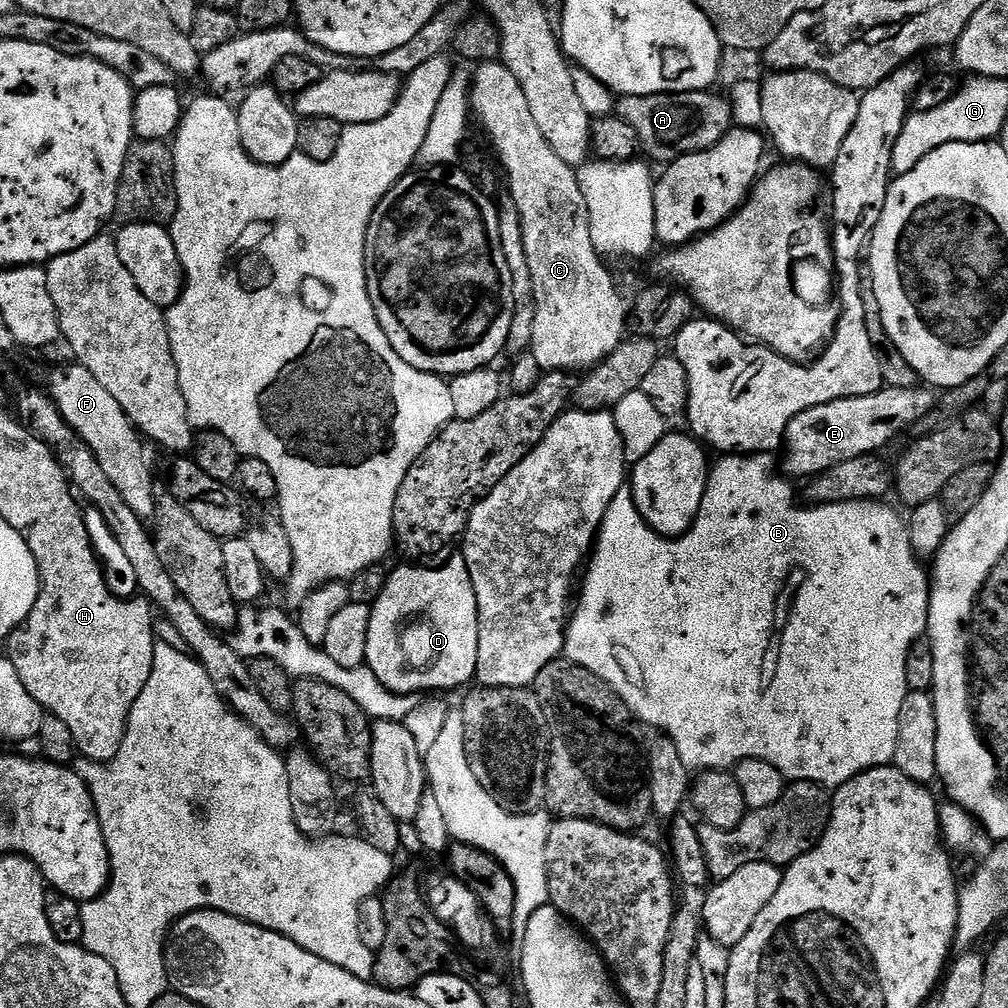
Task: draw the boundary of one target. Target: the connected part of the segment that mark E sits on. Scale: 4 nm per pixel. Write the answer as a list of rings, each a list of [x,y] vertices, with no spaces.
[[[917,386],[914,388],[880,388],[874,394],[865,396],[851,396],[834,402],[826,402],[822,406],[810,406],[810,410],[802,410],[798,418],[788,423],[788,429],[784,435],[782,453],[782,472],[785,477],[811,478],[819,472],[830,470],[830,466],[838,466],[838,462],[850,462],[850,458],[870,456],[879,453],[895,436],[903,434],[907,428],[915,429],[920,421],[933,415],[938,404],[938,396],[931,387]]]

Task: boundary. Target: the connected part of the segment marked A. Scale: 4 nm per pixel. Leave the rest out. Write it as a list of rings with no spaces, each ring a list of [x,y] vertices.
[[[705,90],[703,92],[663,92],[653,96],[620,96],[616,102],[614,114],[638,133],[640,147],[645,153],[649,152],[656,160],[671,162],[688,152],[710,150],[710,146],[717,144],[724,135],[732,131],[734,127],[732,105],[725,97],[723,100],[714,93],[715,91]]]

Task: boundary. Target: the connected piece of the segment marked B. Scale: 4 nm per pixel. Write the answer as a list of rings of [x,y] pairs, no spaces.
[[[758,452],[758,453],[755,453],[755,454],[724,454],[724,455],[721,455],[721,456],[720,456],[720,457],[719,457],[719,459],[720,459],[720,461],[718,461],[718,462],[717,462],[717,464],[716,464],[716,461],[715,461],[715,463],[713,463],[713,464],[712,464],[712,465],[711,465],[711,468],[710,468],[710,471],[709,471],[709,474],[708,474],[708,485],[707,485],[707,486],[706,486],[706,490],[705,490],[705,491],[704,491],[704,497],[703,497],[703,498],[702,498],[702,506],[701,506],[701,507],[700,507],[700,513],[698,513],[698,515],[697,515],[697,516],[696,516],[696,520],[695,520],[695,522],[693,522],[693,523],[692,523],[692,528],[691,528],[691,530],[689,530],[689,531],[688,531],[688,532],[686,532],[686,533],[684,533],[684,535],[683,535],[683,536],[678,536],[678,537],[675,537],[675,538],[669,538],[669,537],[667,537],[667,536],[659,536],[659,535],[658,535],[658,534],[657,534],[657,532],[655,532],[655,530],[654,530],[654,529],[653,529],[653,528],[651,528],[651,526],[649,526],[649,524],[648,524],[648,523],[646,523],[646,522],[645,522],[645,521],[644,521],[644,519],[643,519],[643,518],[642,518],[642,514],[641,514],[641,513],[640,513],[640,511],[639,511],[639,510],[638,510],[638,506],[637,506],[637,505],[636,505],[636,504],[634,504],[634,503],[632,503],[632,490],[631,490],[631,487],[628,487],[628,486],[625,486],[625,488],[623,488],[623,489],[622,489],[622,490],[618,490],[618,494],[614,494],[614,502],[610,502],[610,510],[606,510],[606,518],[604,518],[604,519],[603,519],[603,520],[602,520],[602,526],[601,526],[601,527],[600,527],[600,535],[599,535],[599,536],[597,536],[597,537],[596,537],[596,542],[595,542],[595,545],[594,545],[594,551],[593,551],[593,552],[592,552],[592,553],[591,553],[591,556],[590,556],[590,559],[589,559],[589,560],[588,560],[588,561],[587,561],[587,564],[586,564],[586,571],[585,571],[585,572],[584,572],[584,573],[583,573],[583,576],[582,576],[582,584],[583,584],[583,580],[584,580],[584,589],[582,589],[582,590],[581,590],[581,592],[580,592],[580,589],[579,589],[579,592],[578,592],[578,603],[577,603],[577,604],[576,604],[576,605],[575,605],[575,608],[574,608],[574,611],[573,611],[573,612],[572,612],[572,613],[571,613],[571,616],[570,616],[570,619],[569,619],[569,621],[568,621],[568,632],[567,632],[567,634],[565,634],[565,635],[564,635],[564,650],[563,650],[563,655],[564,655],[564,656],[565,656],[565,657],[567,657],[567,659],[569,659],[569,660],[572,660],[572,661],[574,661],[574,662],[575,662],[575,664],[577,664],[577,665],[578,665],[578,666],[582,666],[582,667],[583,667],[583,668],[585,668],[585,669],[586,669],[586,670],[590,670],[590,671],[591,671],[591,672],[593,672],[593,673],[594,673],[594,674],[598,674],[598,678],[602,678],[602,679],[603,679],[603,680],[605,680],[605,681],[606,681],[606,682],[607,682],[607,683],[608,683],[608,685],[609,685],[609,686],[611,686],[611,688],[613,688],[613,689],[614,689],[614,691],[616,691],[616,692],[617,692],[617,693],[618,693],[618,694],[619,694],[619,695],[620,695],[620,697],[621,697],[621,698],[622,698],[622,702],[626,702],[626,706],[627,706],[627,707],[628,707],[628,709],[629,709],[629,710],[631,710],[631,712],[632,712],[632,715],[633,715],[633,716],[635,716],[635,717],[636,717],[636,719],[637,719],[637,721],[639,721],[639,723],[640,723],[640,724],[641,724],[641,725],[644,725],[644,726],[647,726],[647,727],[648,727],[648,728],[649,728],[649,729],[651,729],[651,728],[650,728],[650,727],[652,727],[652,728],[657,728],[657,730],[658,730],[658,731],[660,731],[660,732],[657,732],[657,733],[660,733],[660,734],[663,734],[663,735],[664,735],[664,736],[665,736],[665,737],[667,737],[667,739],[669,739],[669,740],[672,740],[672,741],[674,741],[674,743],[675,743],[675,744],[676,744],[676,745],[677,745],[677,746],[678,746],[678,754],[682,754],[682,762],[686,762],[686,766],[687,766],[687,767],[688,767],[688,769],[690,769],[690,770],[691,770],[691,771],[692,771],[692,772],[693,772],[693,773],[696,773],[696,774],[699,774],[699,773],[702,773],[702,772],[706,772],[706,771],[709,771],[709,770],[732,770],[732,769],[735,769],[735,767],[736,767],[736,765],[737,765],[737,764],[740,764],[740,763],[742,763],[742,761],[744,761],[744,760],[745,760],[745,759],[746,759],[746,758],[758,758],[758,759],[759,759],[759,760],[761,760],[761,761],[762,761],[762,762],[770,762],[770,766],[774,766],[774,767],[775,767],[775,768],[776,768],[776,769],[778,769],[778,771],[780,771],[780,772],[782,772],[782,773],[785,773],[785,774],[786,774],[786,776],[787,776],[787,779],[788,779],[788,780],[789,780],[789,781],[792,781],[792,782],[795,782],[795,781],[798,781],[798,780],[805,780],[805,781],[806,781],[806,782],[810,782],[810,783],[811,783],[811,784],[818,784],[818,785],[820,785],[820,787],[822,787],[822,788],[827,788],[827,789],[829,789],[829,790],[835,790],[835,789],[838,789],[838,788],[840,788],[840,787],[842,787],[842,785],[843,785],[843,784],[845,784],[845,783],[846,783],[846,782],[850,782],[850,781],[851,781],[851,780],[852,780],[852,779],[853,779],[853,778],[855,778],[855,776],[857,776],[857,775],[858,775],[858,774],[862,774],[862,773],[863,773],[863,772],[869,772],[869,771],[870,771],[870,769],[872,769],[872,768],[883,768],[883,767],[885,767],[885,766],[888,766],[888,765],[891,765],[891,764],[892,764],[892,763],[893,763],[893,761],[895,761],[895,759],[896,759],[896,747],[897,747],[897,746],[898,746],[898,730],[899,730],[899,729],[900,729],[900,715],[901,715],[901,714],[902,714],[902,702],[903,702],[903,701],[904,701],[904,700],[905,700],[905,698],[907,698],[907,696],[908,696],[908,693],[909,693],[909,690],[908,690],[908,683],[907,683],[907,682],[906,682],[906,658],[907,658],[907,657],[908,657],[908,652],[909,652],[909,651],[910,651],[910,650],[911,650],[911,649],[912,649],[912,647],[913,647],[913,646],[914,646],[914,645],[915,645],[915,644],[916,644],[916,642],[917,642],[917,640],[919,640],[919,639],[921,639],[921,637],[923,637],[923,636],[924,636],[924,635],[925,635],[925,633],[927,633],[927,630],[928,630],[928,601],[929,601],[929,599],[930,599],[930,576],[929,576],[929,573],[928,573],[928,572],[927,572],[927,571],[926,571],[926,568],[925,568],[925,565],[924,565],[924,564],[923,564],[923,563],[921,563],[921,561],[920,561],[920,560],[919,560],[919,559],[918,559],[918,557],[917,557],[917,555],[916,555],[916,551],[914,551],[914,550],[913,550],[913,549],[912,549],[912,543],[911,543],[911,542],[910,542],[910,538],[909,538],[909,537],[908,537],[908,525],[907,525],[907,523],[905,523],[905,521],[904,521],[904,520],[903,520],[903,519],[902,519],[902,516],[901,516],[901,520],[900,520],[900,516],[899,516],[899,514],[898,514],[898,513],[896,513],[896,512],[895,512],[895,510],[894,510],[894,509],[892,509],[892,508],[887,508],[887,506],[886,506],[886,505],[887,505],[887,503],[884,503],[884,502],[877,502],[877,501],[875,501],[875,500],[851,500],[851,501],[850,501],[850,502],[842,502],[842,503],[841,503],[841,504],[818,504],[818,505],[815,505],[815,506],[803,506],[803,507],[804,507],[804,508],[799,508],[799,506],[798,506],[798,505],[796,505],[796,492],[795,492],[795,490],[794,490],[794,489],[792,489],[792,484],[793,484],[793,481],[792,481],[792,480],[791,480],[791,479],[788,479],[788,478],[782,478],[782,476],[781,476],[781,473],[780,473],[780,472],[779,472],[779,471],[778,471],[778,460],[777,460],[777,457],[776,457],[776,456],[775,456],[775,455],[773,455],[773,453],[770,453],[770,452]]]

